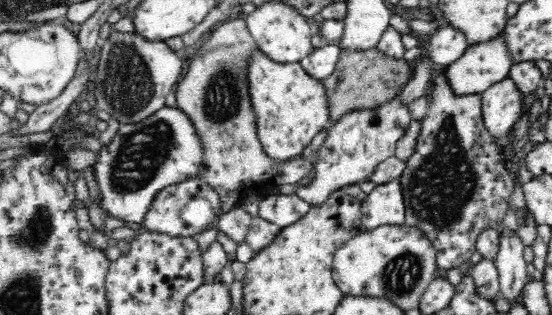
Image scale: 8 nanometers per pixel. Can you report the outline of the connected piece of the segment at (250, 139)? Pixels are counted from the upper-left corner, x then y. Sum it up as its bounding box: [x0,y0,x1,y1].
[175,16,315,214]

